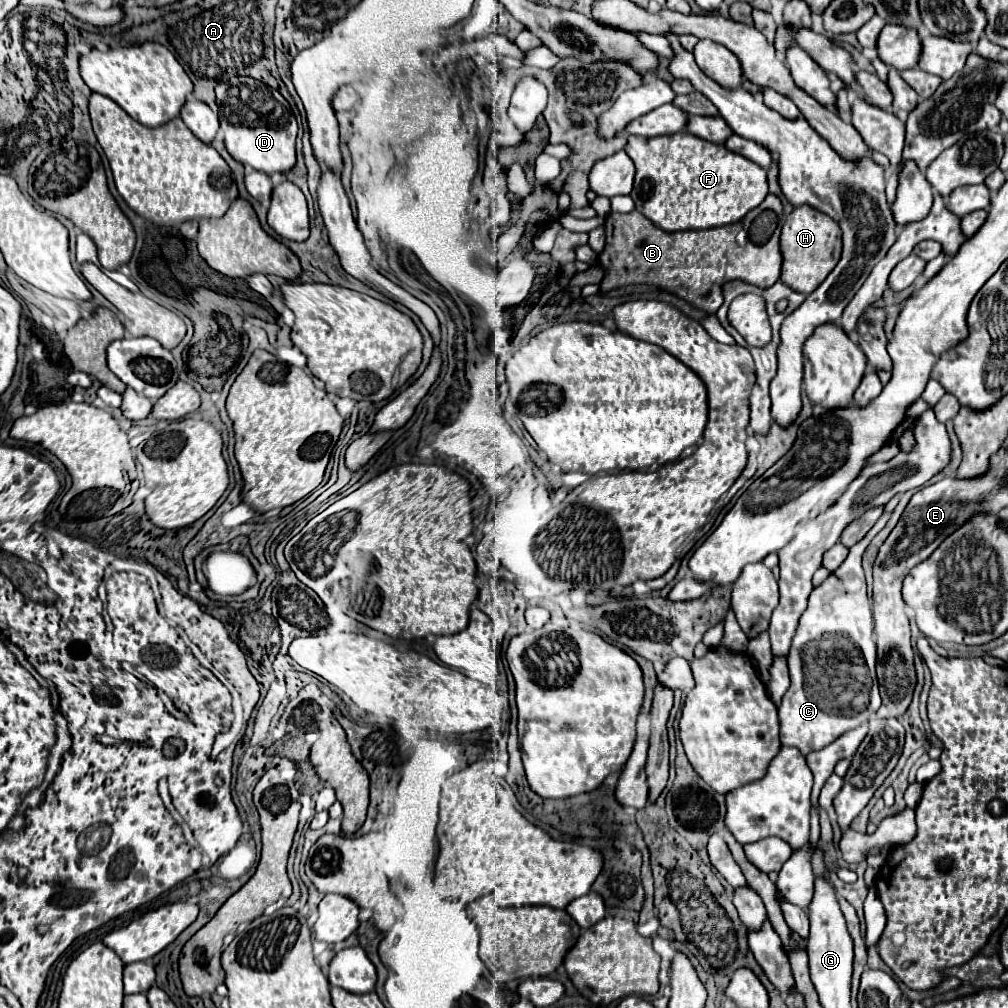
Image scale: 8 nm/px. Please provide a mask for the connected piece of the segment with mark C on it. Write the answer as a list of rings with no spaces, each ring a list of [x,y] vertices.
[[[883,513],[871,531],[849,549],[843,565],[811,591],[809,605],[799,619],[787,657],[791,687],[779,707],[779,727],[781,745],[793,745],[803,755],[827,747],[845,731],[865,723],[881,707],[875,675],[877,645],[873,641],[873,613],[861,555],[889,517],[891,513]]]

